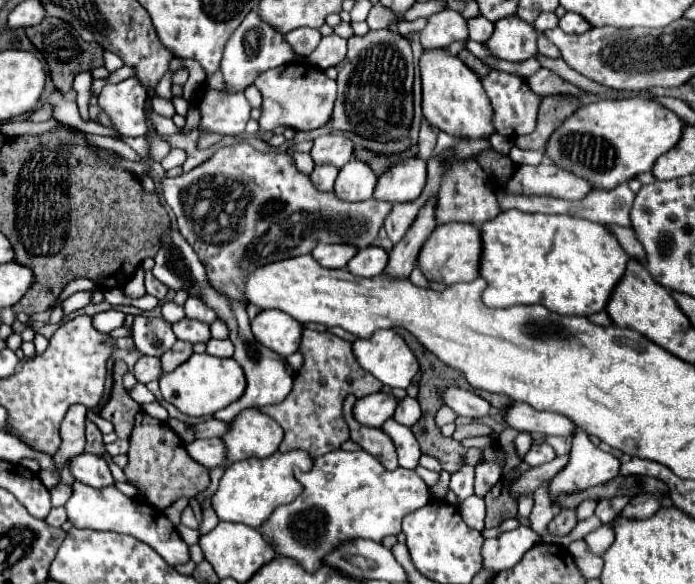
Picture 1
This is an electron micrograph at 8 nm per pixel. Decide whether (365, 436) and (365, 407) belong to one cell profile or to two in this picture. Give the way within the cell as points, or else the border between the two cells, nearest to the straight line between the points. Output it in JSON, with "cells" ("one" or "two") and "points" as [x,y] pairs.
{"cells":"two","points":[[358,398],[357,402],[353,403],[352,408],[352,412],[354,413],[355,419],[359,423],[367,425],[367,427],[382,428]]}

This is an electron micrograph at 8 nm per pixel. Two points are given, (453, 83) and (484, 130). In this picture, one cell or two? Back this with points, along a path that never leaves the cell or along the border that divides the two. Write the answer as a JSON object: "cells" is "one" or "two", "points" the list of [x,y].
{"cells":"one","points":[[463,104],[472,122]]}

